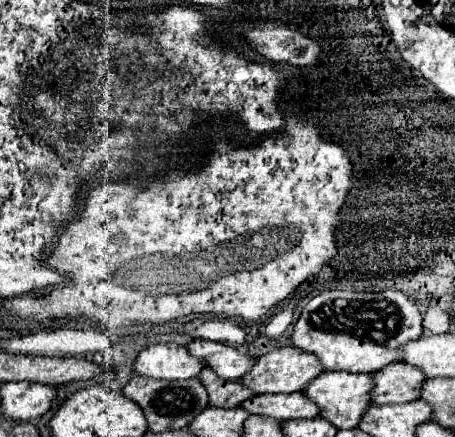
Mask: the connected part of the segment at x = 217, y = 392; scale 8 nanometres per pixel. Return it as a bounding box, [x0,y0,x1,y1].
[198,368,254,408]

